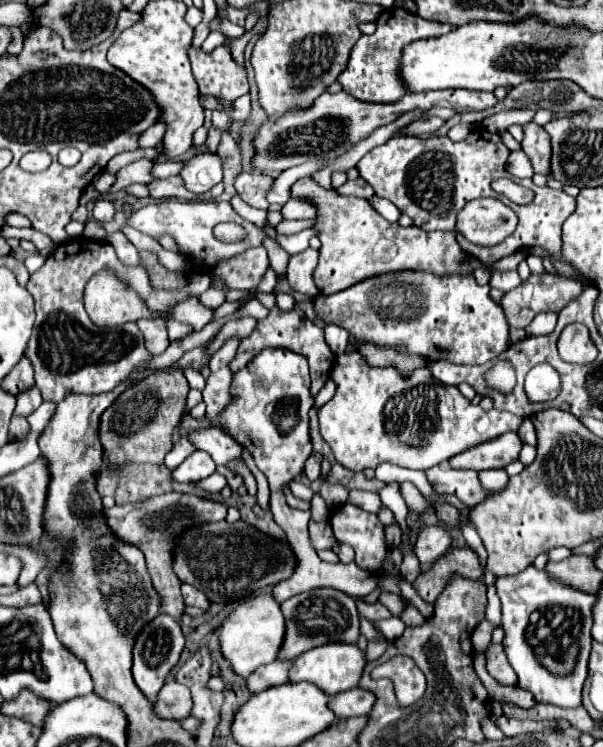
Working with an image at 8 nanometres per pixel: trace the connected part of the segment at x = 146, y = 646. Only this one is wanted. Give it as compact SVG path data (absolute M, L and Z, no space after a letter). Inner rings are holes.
M159 613L157 619L147 623L147 627L143 627L143 633L139 633L135 637L135 645L133 645L133 679L135 679L137 687L149 699L155 699L155 695L159 693L159 689L165 683L165 677L179 663L183 647L185 647L185 635L181 633L181 627L177 625L175 619L171 619L165 613Z

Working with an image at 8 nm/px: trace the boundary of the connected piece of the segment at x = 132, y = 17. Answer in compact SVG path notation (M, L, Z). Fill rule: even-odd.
M125 9L125 11L121 11L121 15L119 15L119 21L117 21L117 29L119 29L119 31L123 31L123 29L127 29L127 27L135 25L139 19L141 19L141 15L139 15L139 13L133 13L133 11Z

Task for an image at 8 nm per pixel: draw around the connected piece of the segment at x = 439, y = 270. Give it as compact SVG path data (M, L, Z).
M313 179L293 183L293 197L315 203L317 215L313 229L321 241L319 265L315 269L315 285L323 295L339 293L363 279L395 273L395 271L427 271L433 275L471 275L473 269L485 269L485 263L463 253L453 233L423 231L419 227L401 227L383 219L367 199L341 195L337 189L319 187Z

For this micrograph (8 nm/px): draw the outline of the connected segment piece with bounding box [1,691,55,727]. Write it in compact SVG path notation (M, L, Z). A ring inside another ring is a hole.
M23 691L17 699L5 701L1 707L1 713L19 717L23 721L31 721L33 725L43 727L43 719L47 717L47 711L51 711L51 707L55 707L55 703L51 703L49 699L39 699L31 691Z

